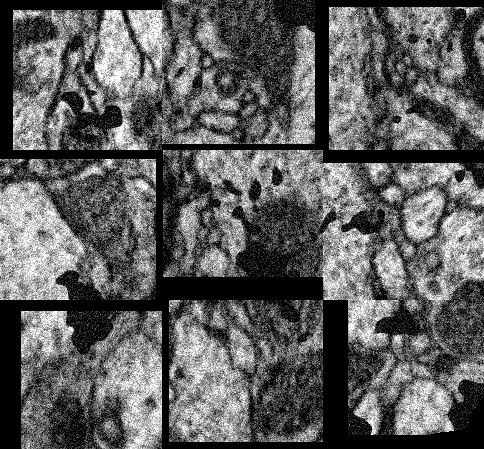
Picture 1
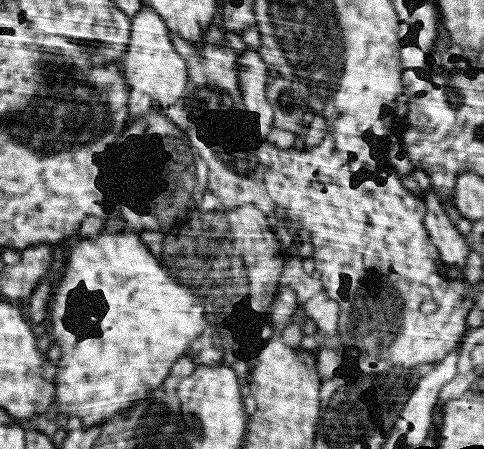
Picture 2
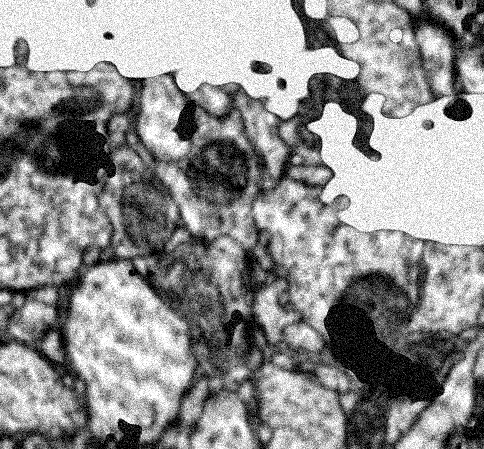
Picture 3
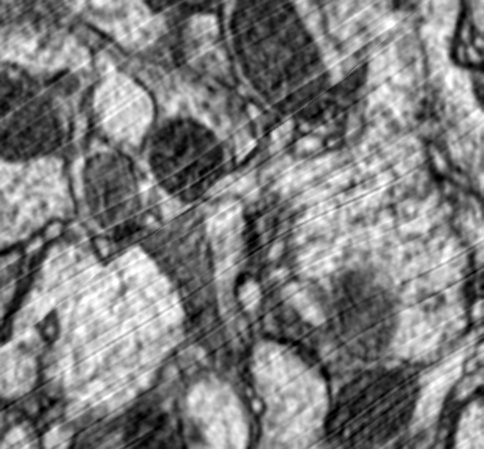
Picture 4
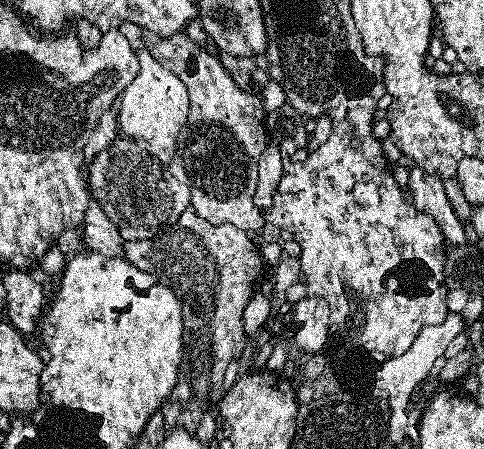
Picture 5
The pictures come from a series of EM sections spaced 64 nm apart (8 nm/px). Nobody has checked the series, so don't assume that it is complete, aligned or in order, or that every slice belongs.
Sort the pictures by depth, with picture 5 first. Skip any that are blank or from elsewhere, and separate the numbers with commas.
5, 4, 2, 3, 1

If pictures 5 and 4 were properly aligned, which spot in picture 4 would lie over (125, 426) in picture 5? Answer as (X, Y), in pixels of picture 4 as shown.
(136, 392)

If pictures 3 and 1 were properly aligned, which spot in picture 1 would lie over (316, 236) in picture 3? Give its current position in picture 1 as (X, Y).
(235, 160)

